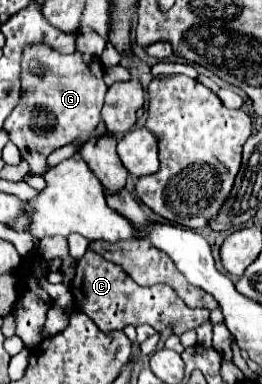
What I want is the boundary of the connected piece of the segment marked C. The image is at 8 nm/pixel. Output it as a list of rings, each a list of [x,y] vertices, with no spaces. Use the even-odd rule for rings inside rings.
[[[86,251],[84,257],[76,263],[76,275],[72,279],[70,291],[74,295],[76,307],[88,313],[88,317],[92,317],[92,321],[104,333],[122,329],[126,325],[148,323],[158,333],[162,333],[166,327],[172,327],[174,335],[182,335],[184,331],[196,329],[206,323],[210,315],[208,309],[190,309],[188,305],[184,305],[184,301],[168,285],[140,287],[132,283],[118,265],[112,265],[110,261],[92,251]]]

